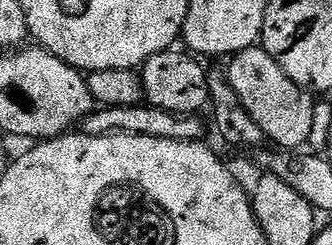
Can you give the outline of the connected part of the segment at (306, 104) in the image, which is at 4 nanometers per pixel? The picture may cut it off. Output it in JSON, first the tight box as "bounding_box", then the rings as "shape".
{"bounding_box":[229,50,315,148],"shape":[[[241,50],[229,62],[230,87],[236,92],[240,104],[244,104],[248,116],[252,116],[254,123],[266,133],[267,139],[278,148],[305,147],[312,127],[315,99],[286,75],[266,50]]]}

